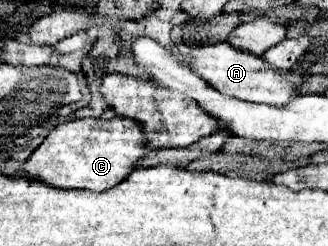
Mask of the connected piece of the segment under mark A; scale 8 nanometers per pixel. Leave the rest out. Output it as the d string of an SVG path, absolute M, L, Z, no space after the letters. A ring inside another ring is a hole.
M228 42L192 48L186 54L186 62L188 62L188 66L192 68L194 74L204 78L210 86L214 86L218 92L222 92L226 96L242 98L242 100L248 100L248 102L276 104L276 106L298 96L296 84L288 82L284 72L272 72L262 58L258 58L254 54L248 54L248 52L242 52L234 46L230 46Z

